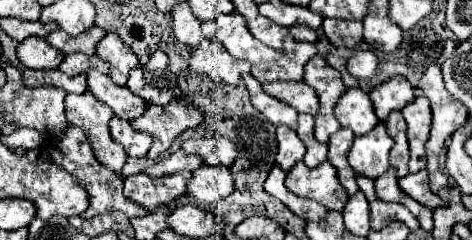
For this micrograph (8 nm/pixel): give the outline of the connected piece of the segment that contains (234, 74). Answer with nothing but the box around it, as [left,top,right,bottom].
[190,39,250,85]

